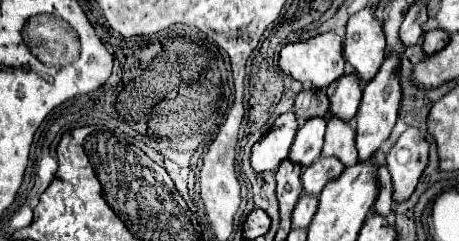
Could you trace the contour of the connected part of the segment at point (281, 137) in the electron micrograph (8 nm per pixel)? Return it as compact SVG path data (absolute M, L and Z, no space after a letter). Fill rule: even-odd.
M292 112L278 116L270 132L252 146L252 158L250 158L252 168L258 172L276 170L280 162L290 154L290 146L294 142L296 130L298 130L298 122Z

